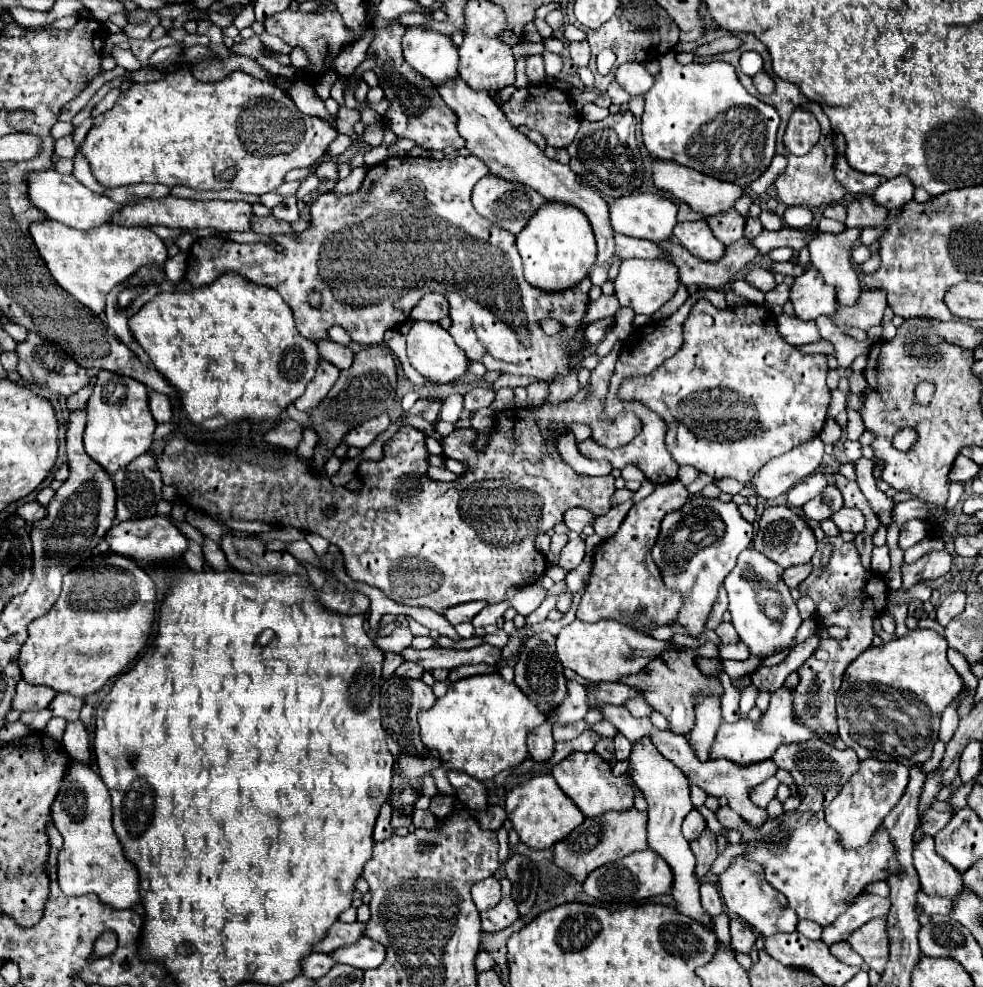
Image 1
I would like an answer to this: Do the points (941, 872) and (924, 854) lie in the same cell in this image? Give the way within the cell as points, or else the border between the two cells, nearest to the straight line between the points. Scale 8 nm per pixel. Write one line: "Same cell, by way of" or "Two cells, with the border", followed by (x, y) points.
Same cell, by way of (935, 861)

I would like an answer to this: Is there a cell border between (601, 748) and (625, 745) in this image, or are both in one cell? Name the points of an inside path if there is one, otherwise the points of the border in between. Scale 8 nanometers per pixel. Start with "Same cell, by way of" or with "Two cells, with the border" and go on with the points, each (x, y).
Two cells, with the border (613, 739), (615, 747), (615, 757), (617, 762)

